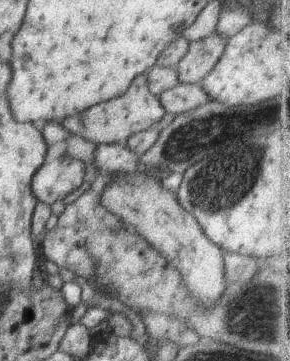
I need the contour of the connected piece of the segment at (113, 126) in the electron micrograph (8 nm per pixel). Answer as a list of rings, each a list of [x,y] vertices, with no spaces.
[[[139,74],[131,82],[131,86],[125,94],[119,95],[109,102],[103,101],[96,104],[93,108],[88,108],[77,116],[66,118],[61,123],[70,134],[81,136],[89,142],[94,142],[97,146],[115,143],[126,145],[126,141],[131,135],[155,126],[164,114],[164,108],[159,98],[149,90],[147,76]]]

